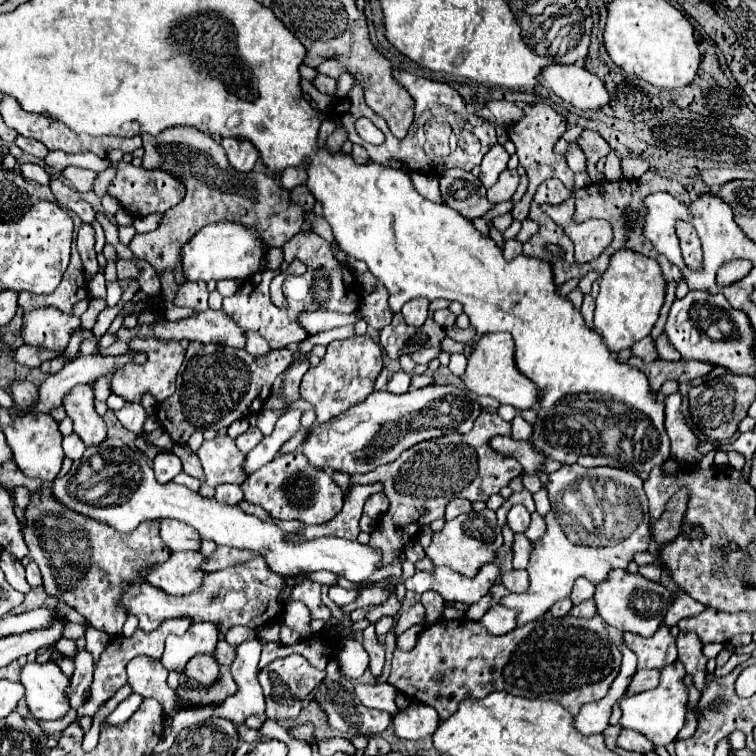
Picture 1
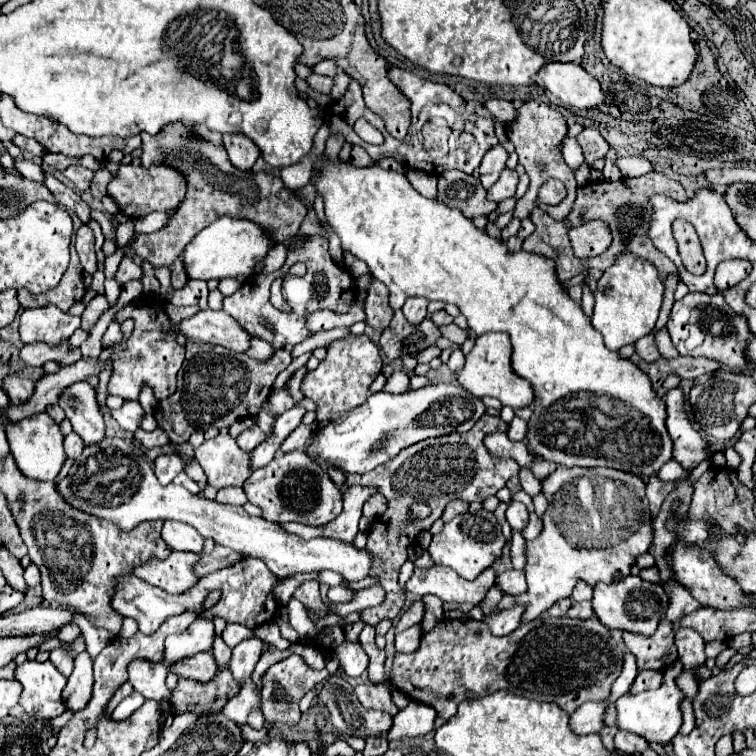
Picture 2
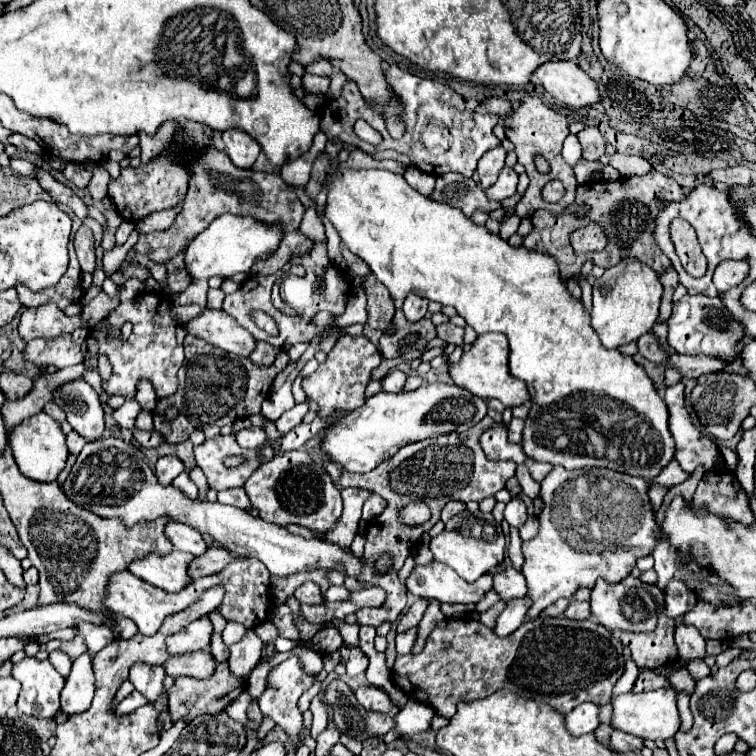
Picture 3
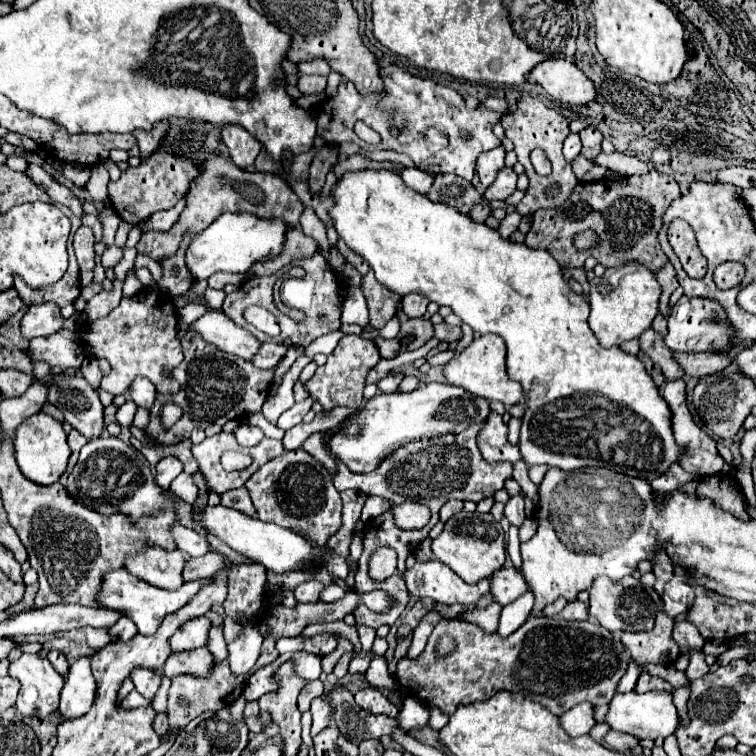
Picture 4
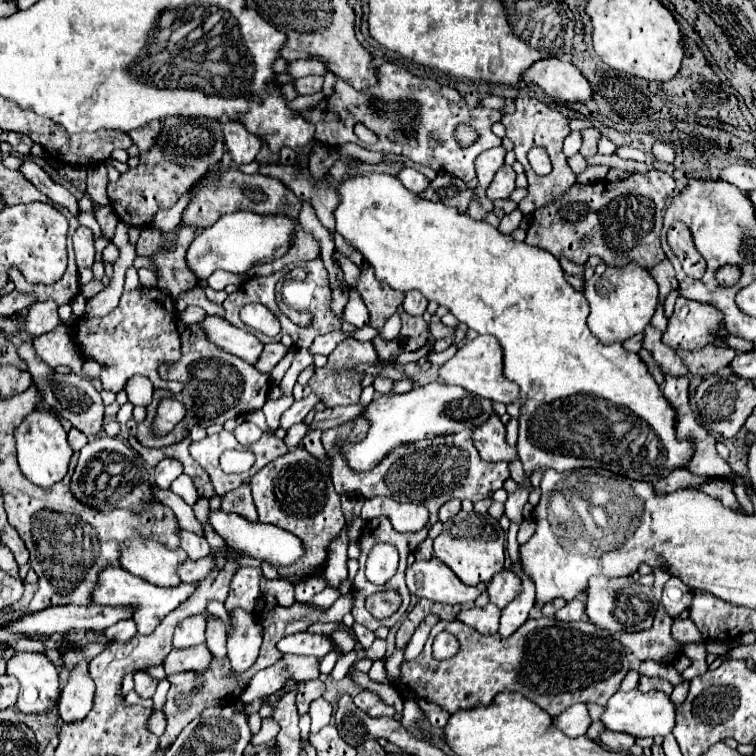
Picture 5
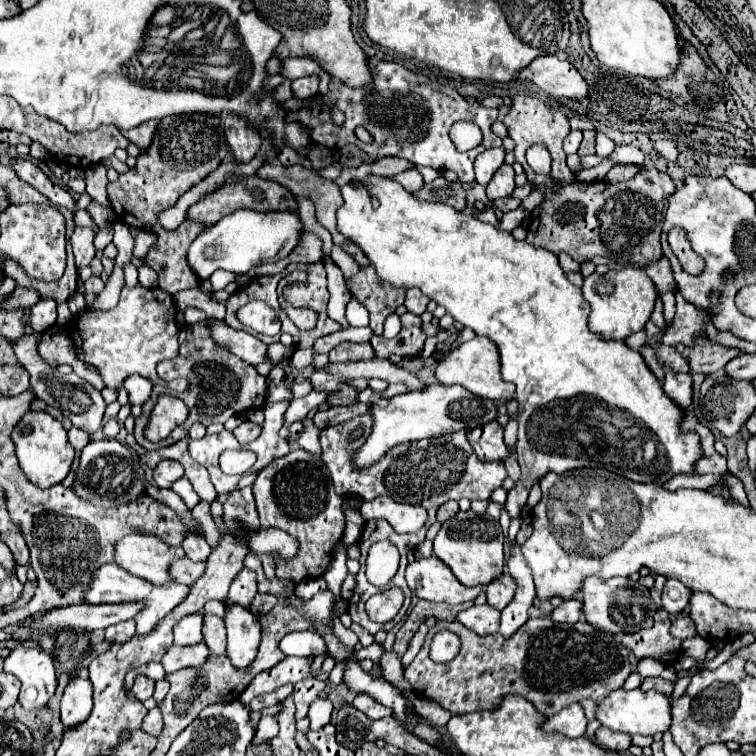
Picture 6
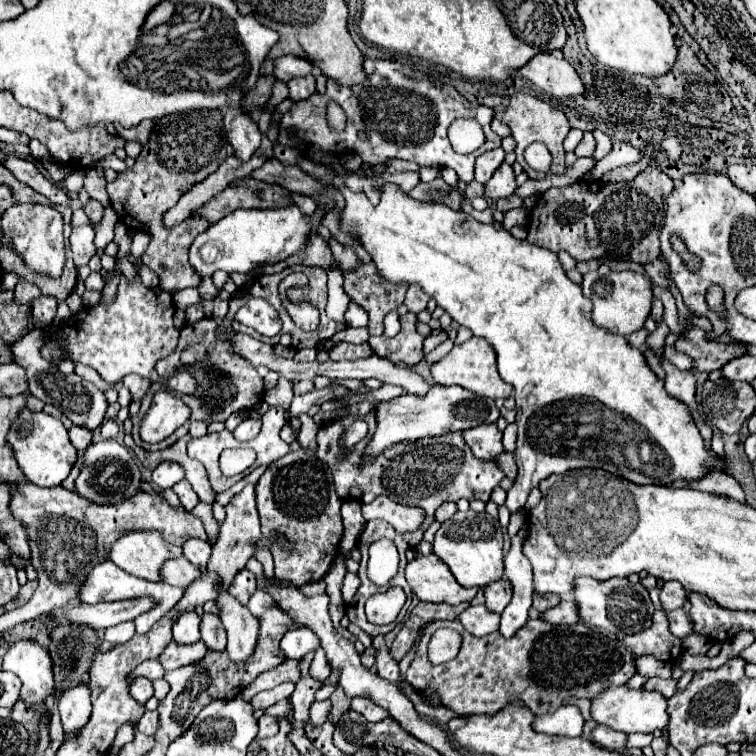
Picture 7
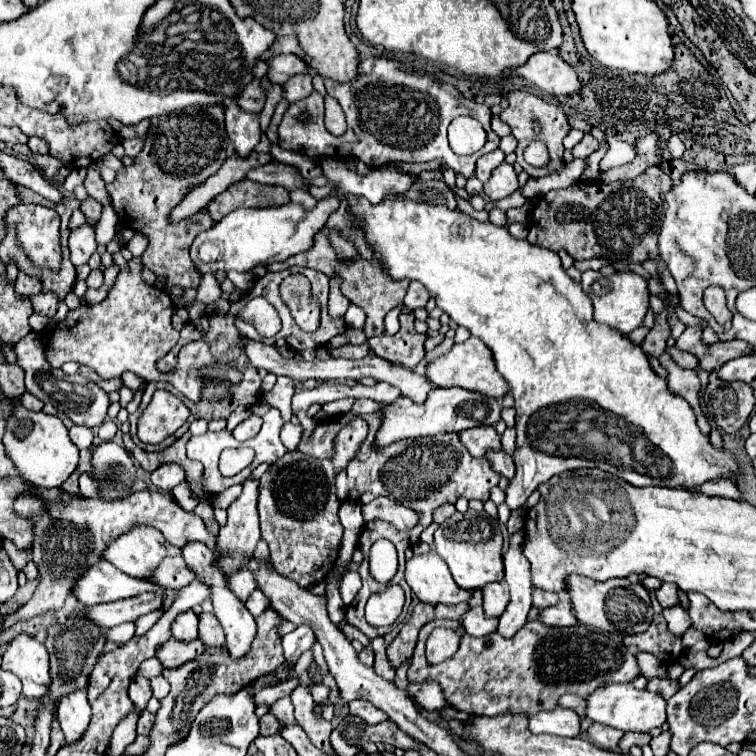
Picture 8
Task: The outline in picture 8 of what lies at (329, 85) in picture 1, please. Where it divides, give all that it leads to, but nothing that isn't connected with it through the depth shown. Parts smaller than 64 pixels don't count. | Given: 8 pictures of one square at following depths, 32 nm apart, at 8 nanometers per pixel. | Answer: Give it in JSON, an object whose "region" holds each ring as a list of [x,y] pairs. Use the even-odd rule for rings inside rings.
{"region":[[[300,74],[300,76],[292,76],[286,84],[284,84],[284,98],[288,102],[296,102],[302,100],[306,96],[310,96],[314,90],[312,86],[312,76],[310,74]]]}

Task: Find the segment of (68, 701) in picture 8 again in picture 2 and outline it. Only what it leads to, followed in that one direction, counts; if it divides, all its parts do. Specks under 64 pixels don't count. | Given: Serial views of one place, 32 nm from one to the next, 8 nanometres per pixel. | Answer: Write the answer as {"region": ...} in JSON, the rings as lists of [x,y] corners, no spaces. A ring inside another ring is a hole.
{"region":[[[82,652],[74,658],[74,672],[64,688],[64,700],[68,700],[68,710],[76,712],[84,708],[84,704],[88,704],[92,696],[92,684],[92,658],[88,652]]]}

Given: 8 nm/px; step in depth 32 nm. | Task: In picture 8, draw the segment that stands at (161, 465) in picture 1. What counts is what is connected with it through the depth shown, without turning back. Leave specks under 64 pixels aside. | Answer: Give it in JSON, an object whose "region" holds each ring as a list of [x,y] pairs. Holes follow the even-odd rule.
{"region":[[[162,464],[152,472],[152,484],[162,492],[170,492],[182,480],[184,480],[184,470],[178,464]]]}

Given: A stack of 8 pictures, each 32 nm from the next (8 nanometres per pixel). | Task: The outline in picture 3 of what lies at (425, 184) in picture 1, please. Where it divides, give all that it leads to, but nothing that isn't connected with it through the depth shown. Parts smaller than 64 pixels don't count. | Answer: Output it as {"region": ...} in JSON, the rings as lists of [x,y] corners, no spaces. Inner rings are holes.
{"region":[[[406,168],[404,178],[406,178],[406,182],[408,182],[414,190],[418,190],[422,196],[428,196],[428,198],[432,196],[434,184],[436,184],[436,178],[434,178],[432,174],[426,174],[426,172],[418,170],[418,168]]]}

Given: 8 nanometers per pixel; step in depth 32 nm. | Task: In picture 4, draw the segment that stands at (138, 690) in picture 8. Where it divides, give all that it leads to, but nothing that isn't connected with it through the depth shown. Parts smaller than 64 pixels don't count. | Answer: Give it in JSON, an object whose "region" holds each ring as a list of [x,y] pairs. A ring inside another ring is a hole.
{"region":[[[134,668],[130,678],[132,678],[136,690],[148,700],[152,700],[156,696],[156,692],[160,688],[160,682],[162,682],[162,674],[158,674],[152,668]]]}

